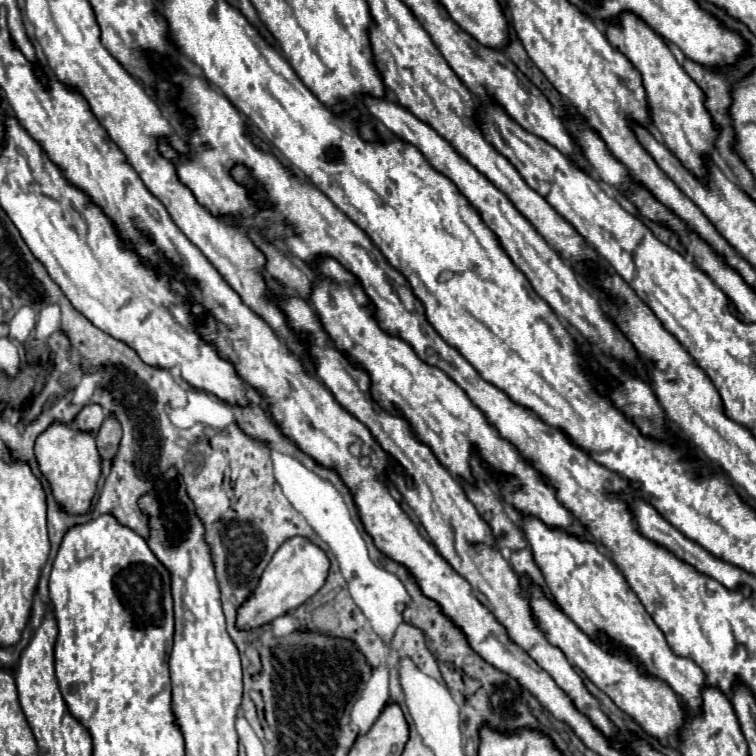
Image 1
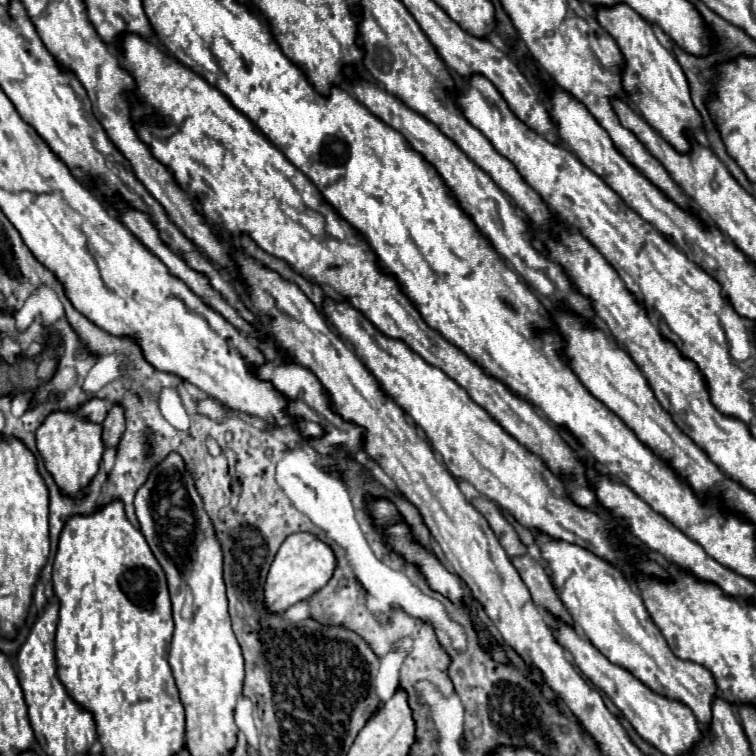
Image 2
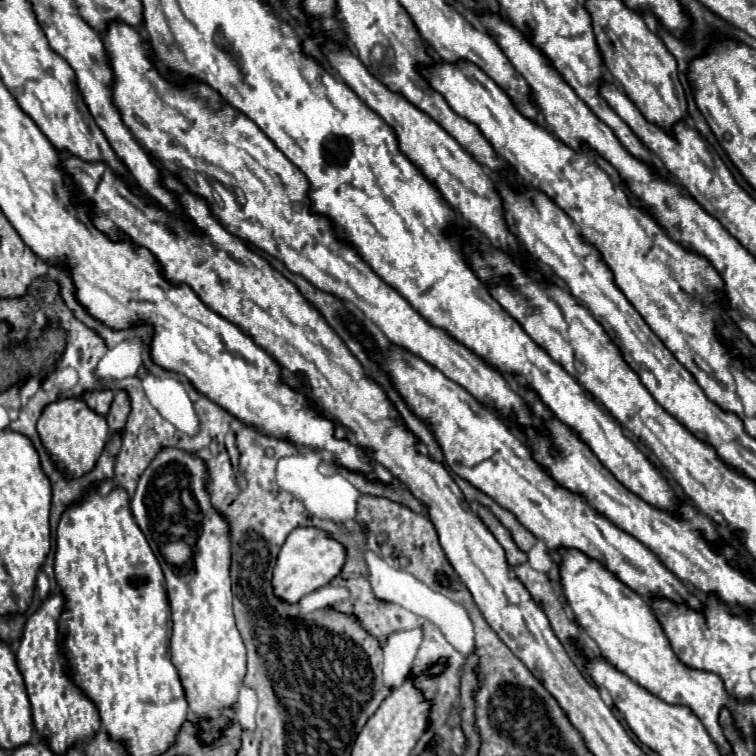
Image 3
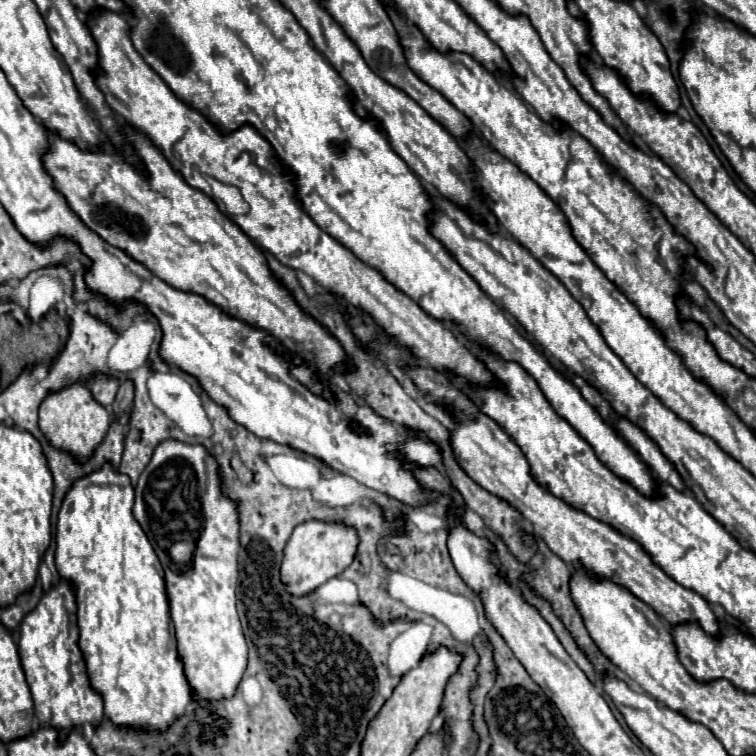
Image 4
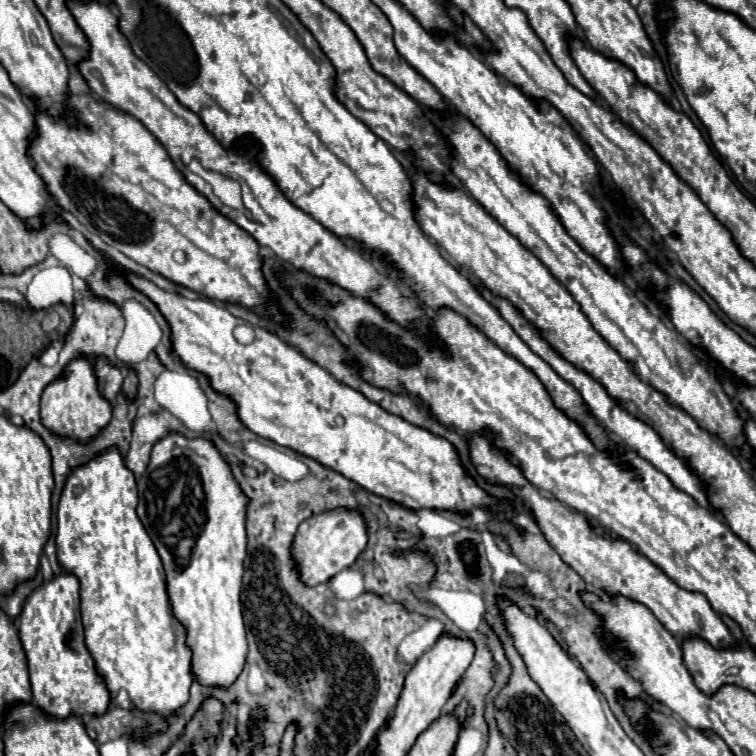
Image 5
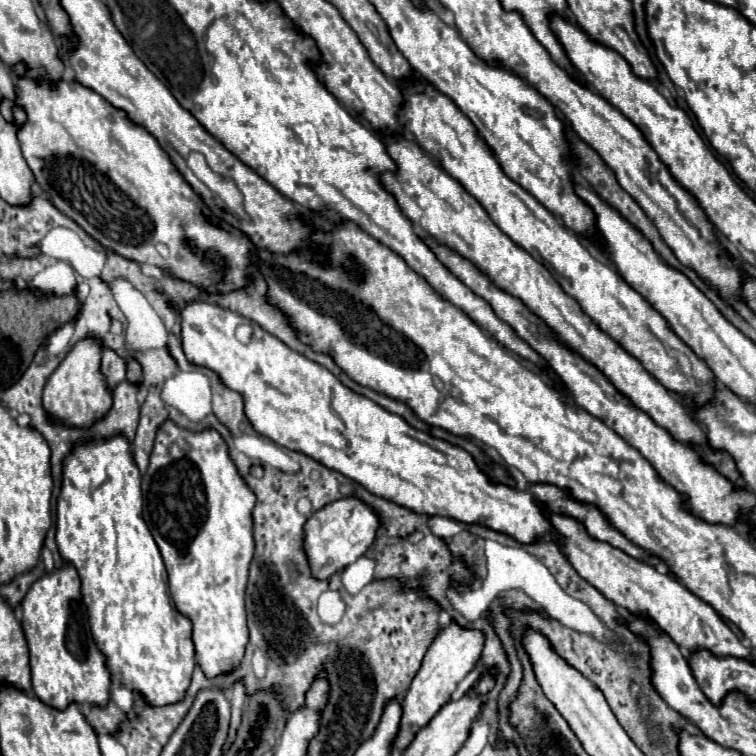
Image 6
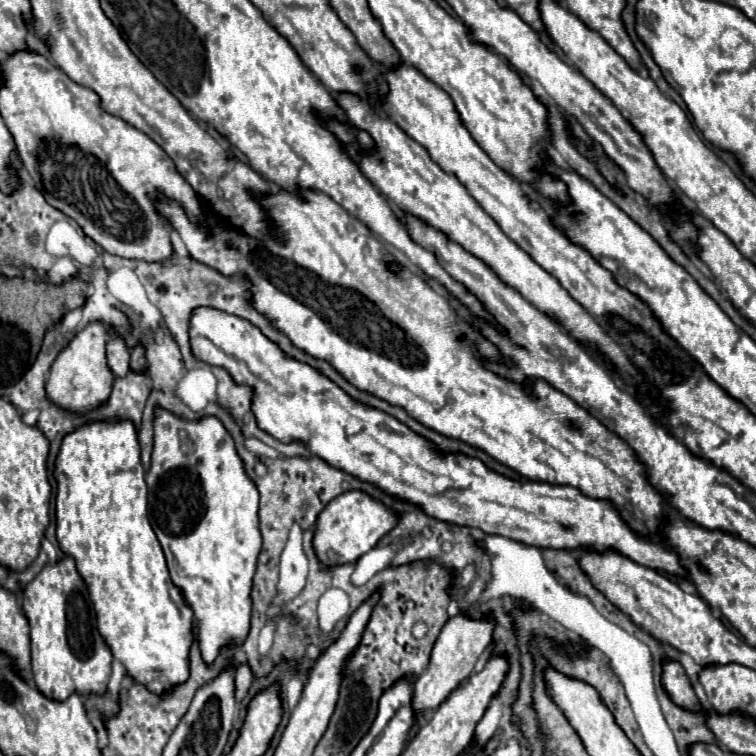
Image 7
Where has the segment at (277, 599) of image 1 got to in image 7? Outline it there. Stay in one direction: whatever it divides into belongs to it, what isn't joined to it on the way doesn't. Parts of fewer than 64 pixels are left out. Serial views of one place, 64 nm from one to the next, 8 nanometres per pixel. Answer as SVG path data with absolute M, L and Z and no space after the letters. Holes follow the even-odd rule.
M350 490L340 494L336 500L332 500L316 518L312 548L318 560L328 568L356 562L362 554L372 550L378 544L378 540L396 526L396 522L398 522L398 516L390 512L384 504L372 500L364 492Z

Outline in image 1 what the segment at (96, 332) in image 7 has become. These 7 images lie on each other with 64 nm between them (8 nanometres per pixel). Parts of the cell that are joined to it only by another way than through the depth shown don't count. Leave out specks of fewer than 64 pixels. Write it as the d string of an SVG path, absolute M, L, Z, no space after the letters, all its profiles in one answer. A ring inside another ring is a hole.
M56 422L38 436L34 456L60 508L74 516L86 514L90 510L92 498L96 494L96 484L100 478L100 456L96 448L96 438L88 432L80 432L78 428L74 428L74 424Z

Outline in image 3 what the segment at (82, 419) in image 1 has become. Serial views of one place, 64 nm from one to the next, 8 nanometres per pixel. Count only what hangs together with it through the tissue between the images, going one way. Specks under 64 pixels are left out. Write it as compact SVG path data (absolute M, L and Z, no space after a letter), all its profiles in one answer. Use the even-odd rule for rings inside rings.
M104 390L104 392L90 392L84 396L84 402L88 404L88 408L92 408L94 412L100 412L100 414L106 414L110 410L110 404L112 404L112 398L114 394L110 390Z

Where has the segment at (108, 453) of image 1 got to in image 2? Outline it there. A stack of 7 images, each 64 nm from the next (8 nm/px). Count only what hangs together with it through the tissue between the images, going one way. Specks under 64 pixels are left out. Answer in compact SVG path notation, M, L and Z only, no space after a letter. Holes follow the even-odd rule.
M110 406L106 420L102 422L104 428L104 446L116 448L120 442L120 436L124 434L124 412L120 406Z

